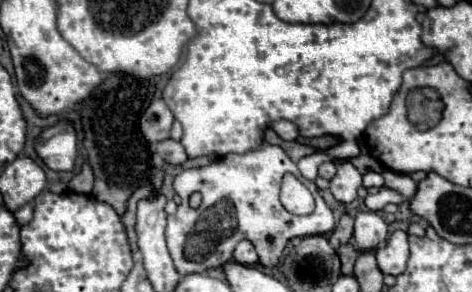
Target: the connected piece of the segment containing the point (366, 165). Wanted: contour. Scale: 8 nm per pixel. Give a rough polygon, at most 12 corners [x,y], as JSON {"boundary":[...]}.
{"boundary":[[360,154],[351,161],[361,174],[383,171],[381,163],[370,154]]}

